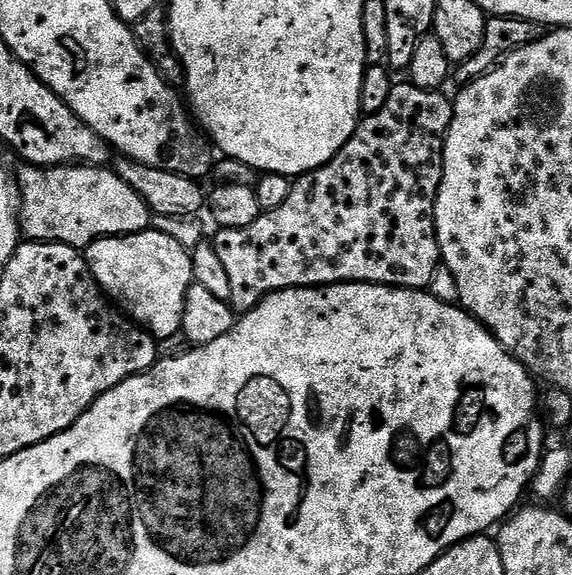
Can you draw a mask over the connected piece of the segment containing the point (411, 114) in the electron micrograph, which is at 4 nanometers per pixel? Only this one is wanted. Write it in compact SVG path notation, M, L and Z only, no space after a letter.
M411 81L397 82L393 86L390 97L386 101L386 105L382 105L382 109L378 109L378 113L373 115L364 115L360 122L356 124L356 132L350 137L350 141L346 141L346 145L336 156L326 165L322 165L317 171L308 171L304 175L299 176L293 182L290 189L290 197L286 197L286 201L282 201L282 205L278 205L278 209L266 211L260 214L258 221L254 221L254 225L246 225L242 229L230 229L229 227L217 230L216 236L210 239L212 248L218 253L218 258L222 260L222 265L226 269L226 274L230 280L230 306L233 312L243 313L254 309L266 296L272 295L275 291L285 291L291 287L329 287L332 283L377 283L383 287L410 287L413 289L428 289L431 288L432 278L436 272L436 268L441 266L440 246L438 245L438 237L436 236L436 198L440 192L440 182L444 176L444 139L448 136L448 126L452 120L452 103L440 91L427 91L426 89L418 89Z

